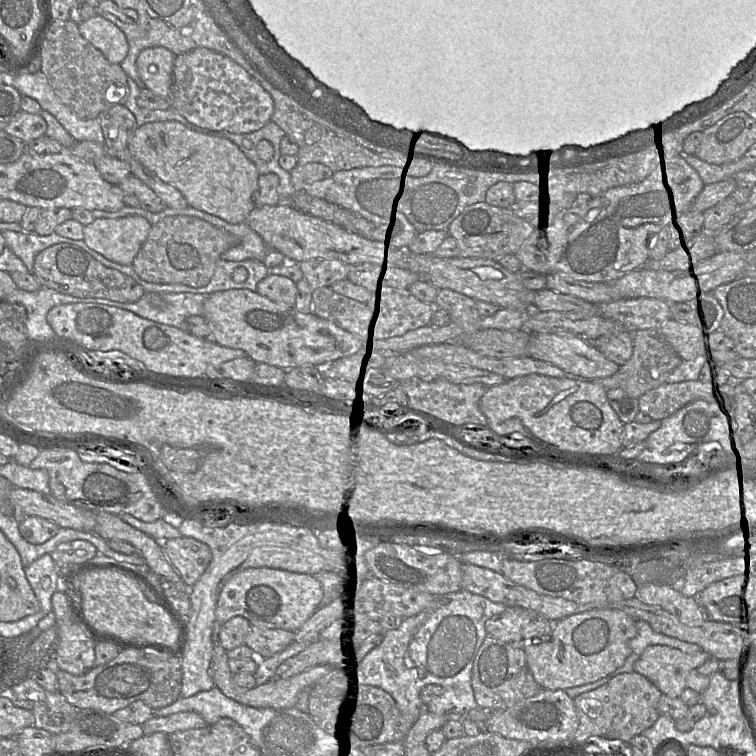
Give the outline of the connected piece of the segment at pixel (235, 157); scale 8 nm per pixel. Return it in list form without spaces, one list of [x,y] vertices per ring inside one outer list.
[[[177,121],[150,122],[143,124],[134,130],[129,140],[129,151],[137,161],[151,172],[155,173],[162,181],[177,188],[184,196],[189,207],[217,216],[230,224],[240,224],[246,222],[250,212],[256,206],[254,203],[254,191],[257,188],[257,180],[259,176],[258,170],[255,164],[245,156],[239,147],[227,138],[196,132]]]

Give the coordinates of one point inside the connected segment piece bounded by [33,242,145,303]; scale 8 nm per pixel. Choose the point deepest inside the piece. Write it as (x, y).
(66, 268)

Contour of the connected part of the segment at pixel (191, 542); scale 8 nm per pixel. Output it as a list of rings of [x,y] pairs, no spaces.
[[[191,537],[165,540],[162,548],[189,589],[200,579],[212,561],[211,548]]]

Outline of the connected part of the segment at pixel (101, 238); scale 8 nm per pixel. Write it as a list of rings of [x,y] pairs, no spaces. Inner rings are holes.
[[[96,218],[84,226],[84,241],[89,248],[122,265],[131,265],[147,239],[152,225],[145,218]]]

